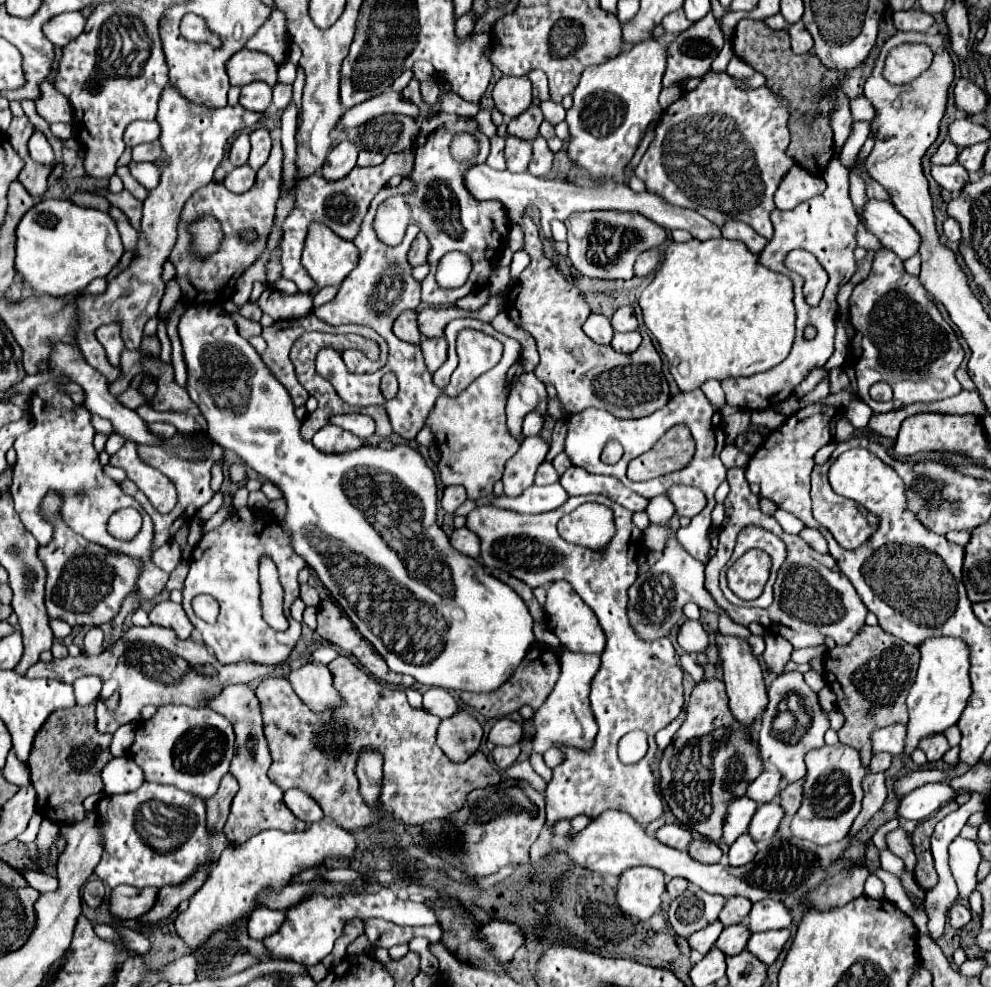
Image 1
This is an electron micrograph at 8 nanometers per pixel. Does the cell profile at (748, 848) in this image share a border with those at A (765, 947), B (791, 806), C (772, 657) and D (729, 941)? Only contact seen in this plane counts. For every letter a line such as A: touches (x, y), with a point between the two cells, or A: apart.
A: apart
B: apart
C: apart
D: apart

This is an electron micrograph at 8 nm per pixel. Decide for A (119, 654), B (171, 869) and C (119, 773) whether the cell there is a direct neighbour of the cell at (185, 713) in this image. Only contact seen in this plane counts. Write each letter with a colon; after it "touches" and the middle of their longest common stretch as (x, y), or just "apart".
A: touches (182, 703)
B: touches (177, 788)
C: touches (137, 765)

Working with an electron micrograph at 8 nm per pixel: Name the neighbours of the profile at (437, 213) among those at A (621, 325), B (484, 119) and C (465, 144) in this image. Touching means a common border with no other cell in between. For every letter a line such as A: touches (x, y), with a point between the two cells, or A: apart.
A: apart
B: touches (478, 128)
C: touches (469, 136)

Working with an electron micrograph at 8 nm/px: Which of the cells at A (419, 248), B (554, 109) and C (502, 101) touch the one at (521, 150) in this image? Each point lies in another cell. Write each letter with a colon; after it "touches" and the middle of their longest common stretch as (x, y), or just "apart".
A: apart
B: apart
C: apart

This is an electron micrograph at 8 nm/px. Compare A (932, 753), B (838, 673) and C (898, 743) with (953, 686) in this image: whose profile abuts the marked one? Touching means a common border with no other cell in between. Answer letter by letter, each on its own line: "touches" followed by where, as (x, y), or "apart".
A: touches (928, 735)
B: touches (912, 684)
C: touches (906, 738)

